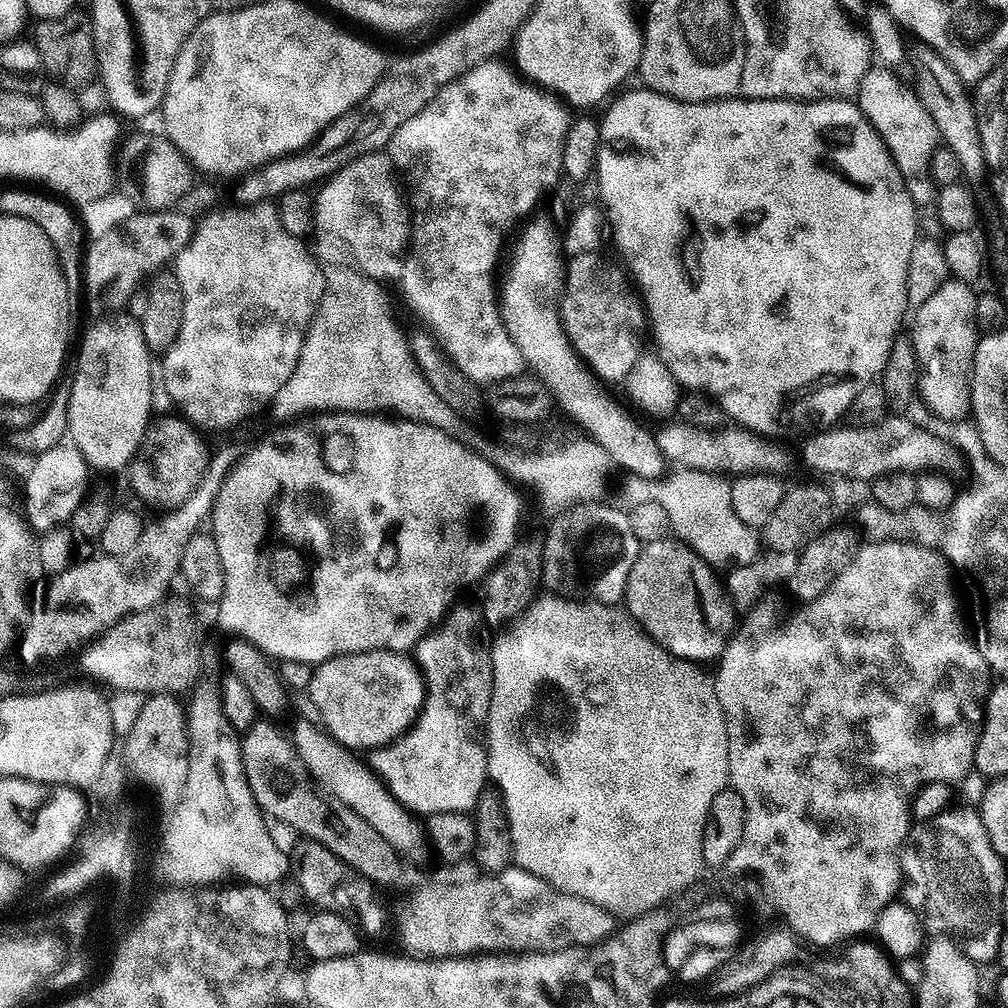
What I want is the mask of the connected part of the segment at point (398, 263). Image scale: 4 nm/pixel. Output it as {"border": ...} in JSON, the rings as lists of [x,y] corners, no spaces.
{"border":[[[379,151],[368,152],[366,155],[358,157],[357,160],[352,160],[347,166],[340,168],[335,174],[327,177],[327,179],[319,185],[319,188],[321,187],[320,193],[315,193],[312,206],[313,226],[310,236],[312,240],[316,239],[316,248],[314,244],[315,255],[319,257],[325,265],[337,264],[338,266],[346,266],[350,270],[358,270],[363,276],[369,276],[371,280],[378,280],[381,282],[389,282],[388,280],[392,280],[392,282],[399,281],[400,275],[402,274],[402,266],[404,265],[404,255],[410,243],[410,209],[406,203],[405,193],[402,191],[398,180],[398,185],[396,185],[395,179],[397,180],[397,177],[394,175],[391,160],[388,159],[383,151]]]}

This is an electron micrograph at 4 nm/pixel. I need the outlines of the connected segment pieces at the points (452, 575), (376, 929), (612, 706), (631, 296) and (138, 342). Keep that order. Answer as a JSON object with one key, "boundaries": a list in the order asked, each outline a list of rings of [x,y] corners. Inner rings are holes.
{"boundaries":[[[[322,412],[281,423],[249,452],[247,449],[241,455],[222,482],[216,505],[212,507],[210,531],[218,542],[218,555],[222,558],[222,570],[226,574],[224,593],[218,601],[220,624],[226,631],[233,632],[233,637],[247,640],[276,662],[293,660],[315,666],[335,656],[349,656],[355,652],[408,652],[415,649],[417,642],[432,631],[453,607],[456,591],[496,567],[518,542],[519,494],[512,481],[490,466],[486,458],[462,446],[462,442],[450,438],[450,434],[442,434],[442,430],[419,424],[417,420],[366,412]]],[[[307,838],[299,841],[301,844],[290,852],[290,868],[296,872],[296,884],[304,891],[304,896],[317,909],[325,912],[351,913],[358,921],[358,928],[365,937],[376,936],[384,926],[384,910],[378,904],[374,893],[368,888],[356,888],[358,873],[342,858],[338,858],[324,844],[319,844]]],[[[544,594],[528,605],[528,608],[520,613],[503,630],[495,634],[496,641],[491,641],[492,650],[492,673],[494,674],[494,686],[490,694],[490,710],[488,711],[488,722],[486,725],[486,747],[488,750],[488,778],[498,789],[500,797],[504,800],[506,814],[510,822],[510,838],[512,839],[512,858],[515,867],[526,870],[542,882],[554,886],[559,892],[565,892],[578,898],[586,898],[586,902],[592,902],[603,912],[612,913],[613,917],[633,918],[642,915],[651,908],[663,905],[670,897],[676,896],[686,886],[697,883],[701,879],[700,871],[705,871],[706,865],[702,858],[702,830],[706,826],[706,818],[710,814],[710,802],[714,802],[714,794],[718,794],[723,788],[729,787],[728,783],[728,739],[726,738],[726,722],[722,718],[722,708],[718,706],[718,696],[714,694],[712,685],[713,677],[703,672],[699,663],[683,660],[674,654],[670,654],[658,642],[645,634],[642,626],[628,613],[627,608],[615,604],[593,604],[581,602],[567,596],[555,594]],[[636,720],[668,720],[664,728],[636,728]]],[[[587,252],[569,259],[565,267],[564,290],[559,300],[560,317],[567,336],[575,350],[583,357],[586,365],[601,381],[622,382],[627,379],[630,370],[640,359],[648,334],[647,312],[644,311],[643,299],[633,286],[627,271],[617,262],[610,262],[601,253]]],[[[108,314],[105,316],[108,316],[105,320],[100,320],[97,324],[90,325],[85,330],[84,337],[80,340],[80,353],[76,356],[76,377],[73,378],[72,384],[70,383],[68,388],[68,436],[71,443],[75,444],[78,451],[84,456],[84,461],[88,464],[89,469],[102,468],[106,472],[123,473],[140,449],[145,430],[154,414],[154,409],[150,402],[150,362],[154,356],[146,346],[146,338],[142,338],[139,319],[133,318],[128,314]]]]}

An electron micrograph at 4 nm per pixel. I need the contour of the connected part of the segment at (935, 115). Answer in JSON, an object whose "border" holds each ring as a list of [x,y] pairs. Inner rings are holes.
{"border":[[[913,43],[906,52],[906,64],[912,67],[912,80],[916,97],[926,106],[934,126],[940,132],[943,147],[953,151],[963,172],[963,179],[969,185],[977,186],[984,180],[986,169],[982,158],[982,141],[978,138],[978,122],[972,109],[969,89],[954,74],[954,70],[926,44]]]}

